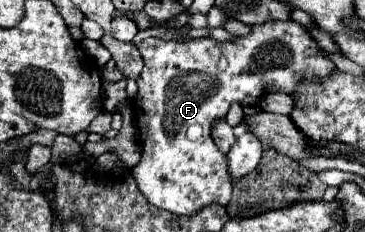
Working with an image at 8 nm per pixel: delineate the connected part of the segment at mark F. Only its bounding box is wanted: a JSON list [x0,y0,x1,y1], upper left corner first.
[131,19,337,215]

